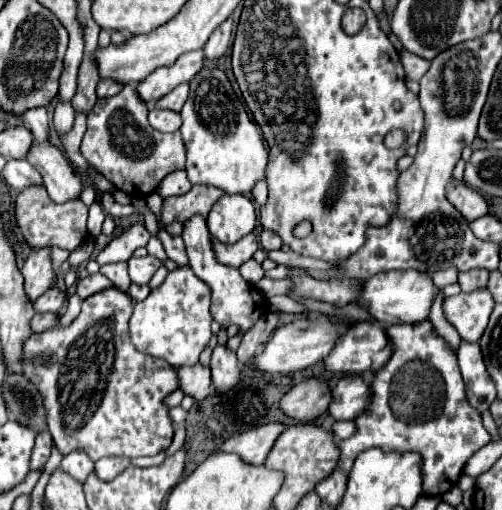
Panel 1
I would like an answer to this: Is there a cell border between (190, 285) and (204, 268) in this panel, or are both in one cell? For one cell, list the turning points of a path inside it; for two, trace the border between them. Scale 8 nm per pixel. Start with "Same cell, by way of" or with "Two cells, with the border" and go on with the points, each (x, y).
Two cells, with the border (189, 265), (194, 274), (211, 288), (210, 314), (213, 319)

